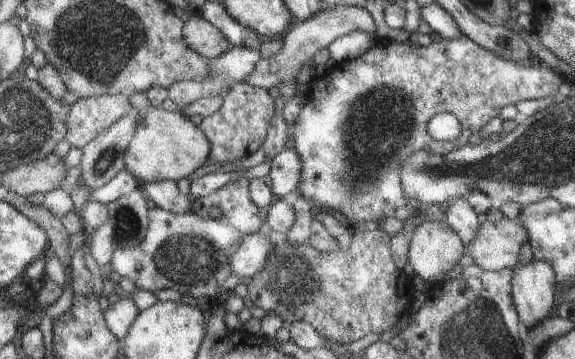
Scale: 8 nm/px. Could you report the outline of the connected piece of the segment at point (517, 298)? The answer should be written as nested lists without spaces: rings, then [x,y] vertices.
[[[531,259],[523,265],[515,264],[510,280],[510,293],[516,315],[520,320],[522,331],[539,325],[545,318],[554,312],[553,298],[555,298],[554,272],[549,263]]]

